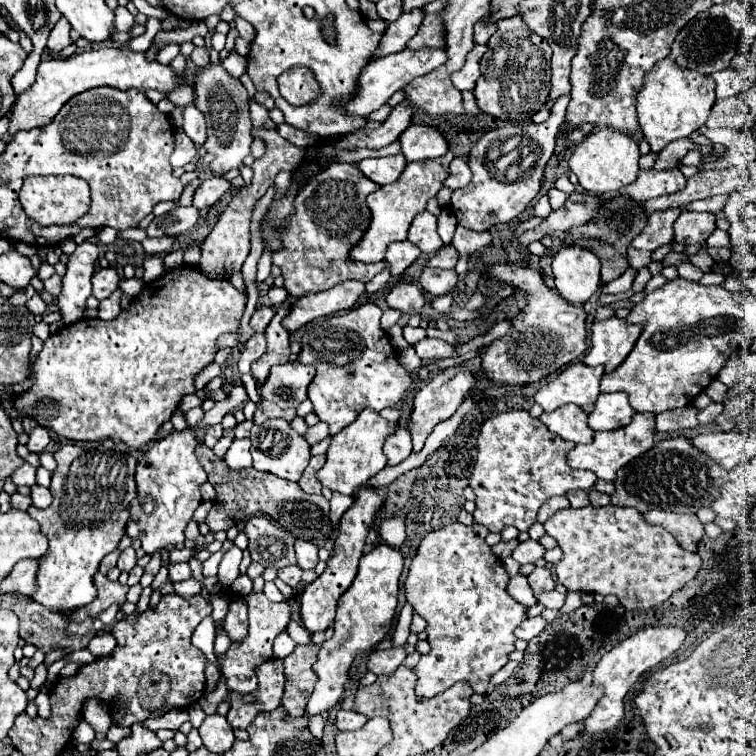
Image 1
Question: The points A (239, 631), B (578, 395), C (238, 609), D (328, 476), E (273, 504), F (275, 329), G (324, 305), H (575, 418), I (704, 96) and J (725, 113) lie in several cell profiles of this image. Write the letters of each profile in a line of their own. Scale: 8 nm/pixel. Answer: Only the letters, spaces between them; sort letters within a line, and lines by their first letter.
A C
B
D
E
F
G
H
I
J

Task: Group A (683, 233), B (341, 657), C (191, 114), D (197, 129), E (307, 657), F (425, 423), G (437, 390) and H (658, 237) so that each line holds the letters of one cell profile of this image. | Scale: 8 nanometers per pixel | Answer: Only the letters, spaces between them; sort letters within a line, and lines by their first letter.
A
B
C D
E
F G
H

